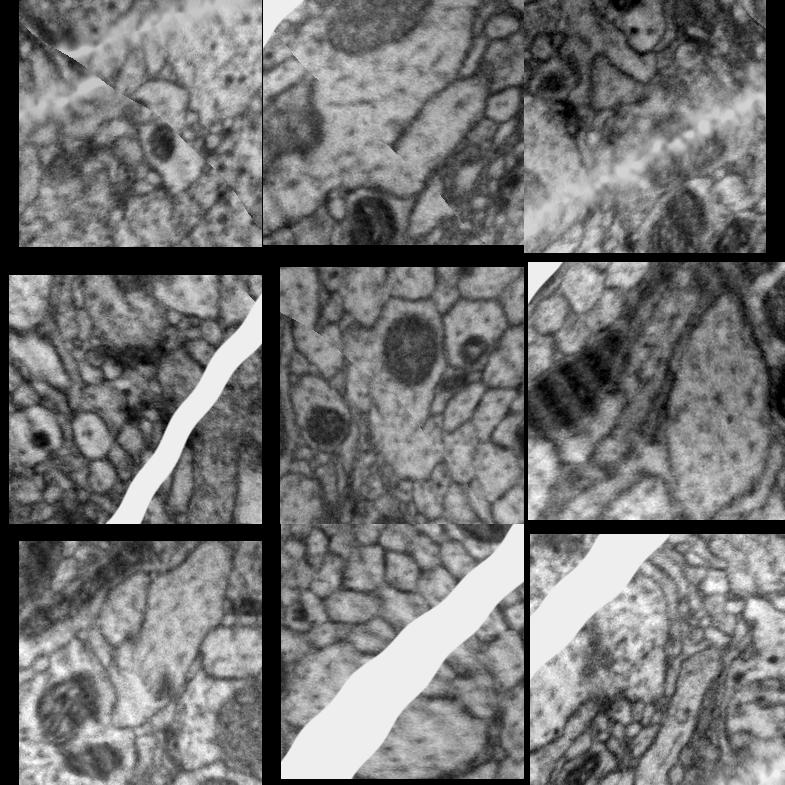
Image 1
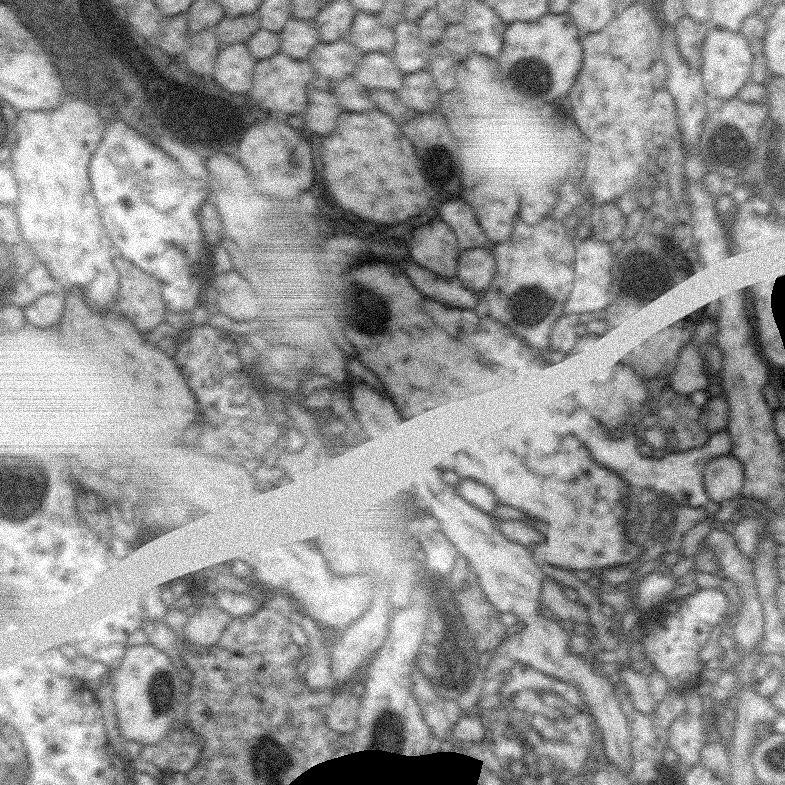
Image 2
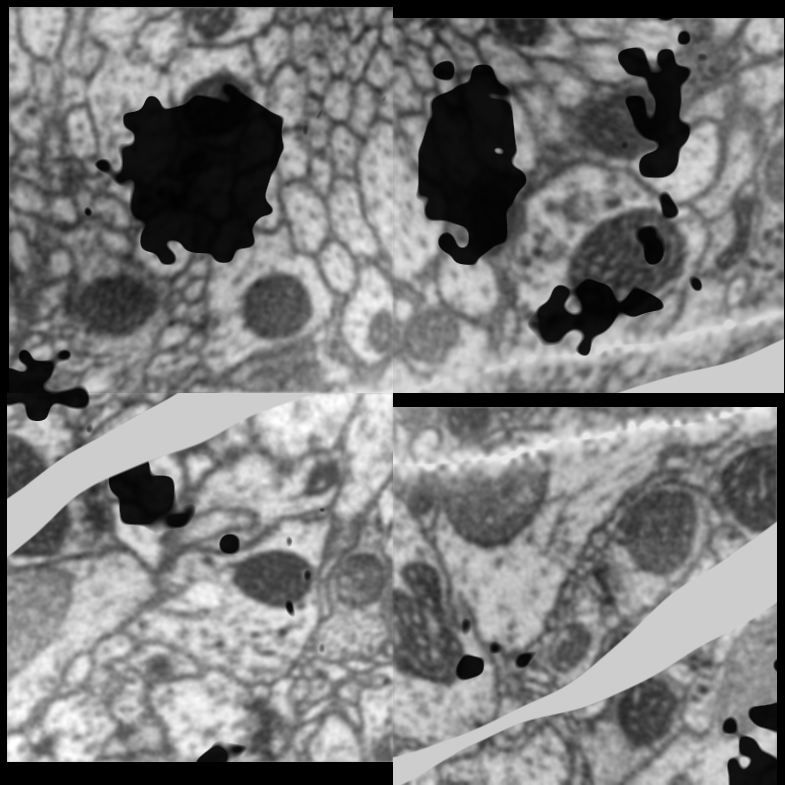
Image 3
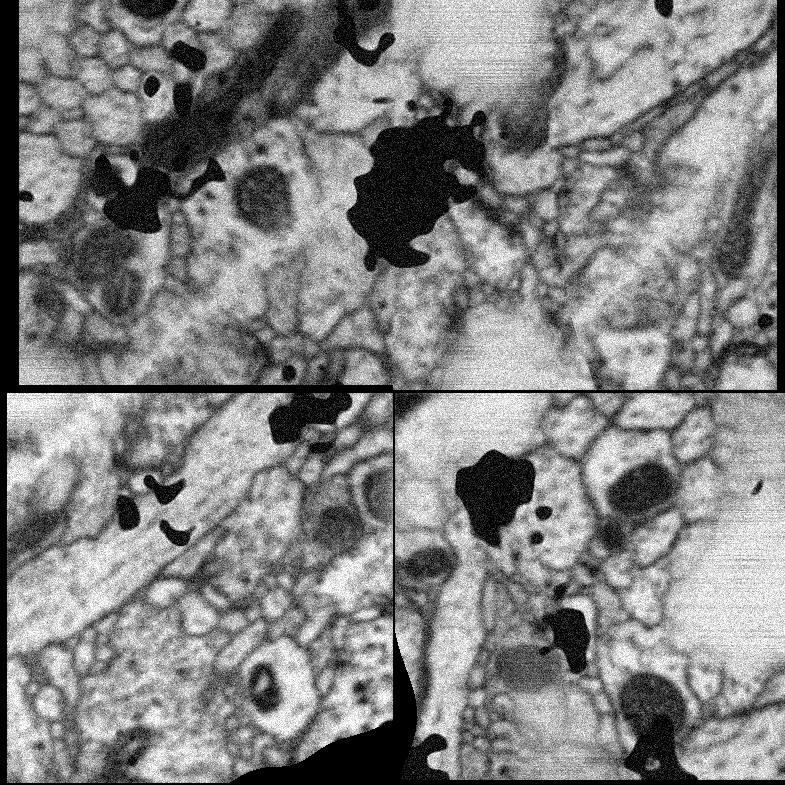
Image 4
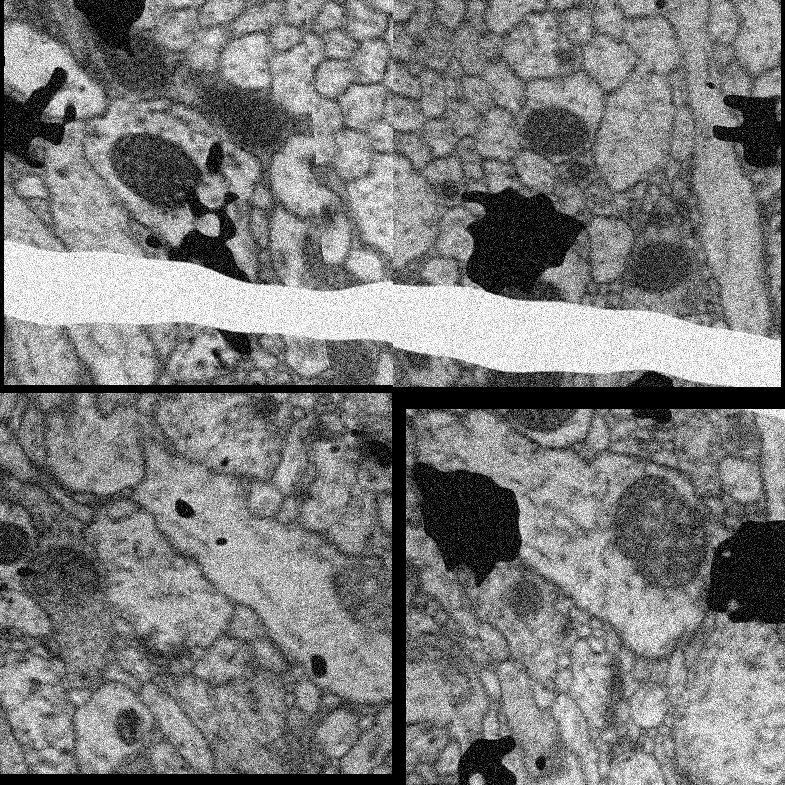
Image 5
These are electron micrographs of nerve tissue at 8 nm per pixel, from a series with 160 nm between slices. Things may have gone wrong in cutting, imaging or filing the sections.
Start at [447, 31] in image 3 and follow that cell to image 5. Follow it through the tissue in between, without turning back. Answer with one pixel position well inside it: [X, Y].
[258, 18]

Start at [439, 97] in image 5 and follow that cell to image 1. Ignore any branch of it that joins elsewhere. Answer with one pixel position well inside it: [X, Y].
[326, 580]

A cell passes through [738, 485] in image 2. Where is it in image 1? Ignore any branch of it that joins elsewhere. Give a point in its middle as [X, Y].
[93, 437]

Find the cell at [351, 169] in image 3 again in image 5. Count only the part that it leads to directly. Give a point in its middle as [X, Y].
[445, 174]

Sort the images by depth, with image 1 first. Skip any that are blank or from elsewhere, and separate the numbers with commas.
1, 2, 4, 5, 3

